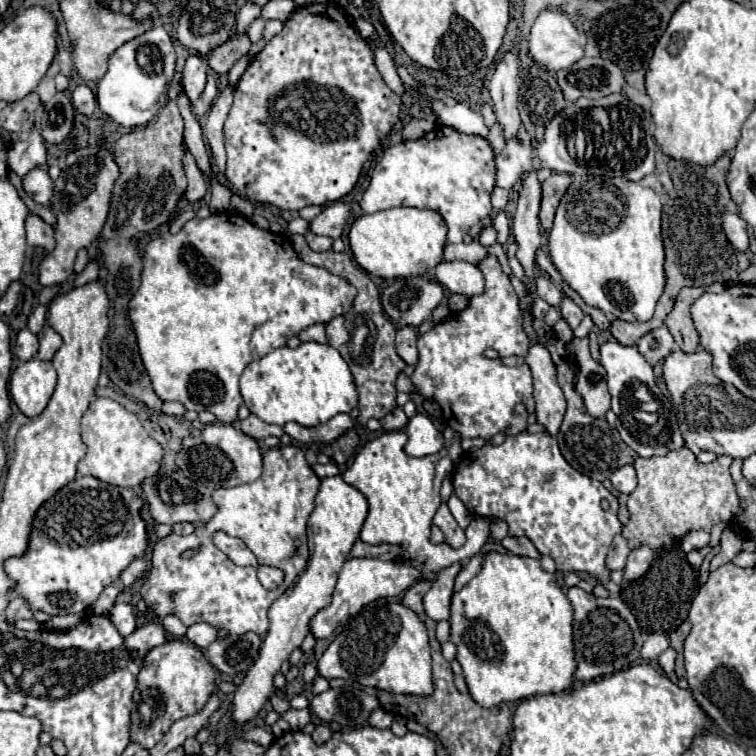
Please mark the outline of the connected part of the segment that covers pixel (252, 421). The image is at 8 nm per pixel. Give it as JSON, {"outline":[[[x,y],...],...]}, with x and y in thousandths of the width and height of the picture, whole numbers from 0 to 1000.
{"outline":[[[331,548],[325,556],[320,556],[320,571],[328,574],[331,579],[336,579],[336,582],[349,582],[354,577],[368,577],[370,579],[376,574],[376,569],[370,563],[352,561],[352,558],[341,556],[341,550],[336,550],[336,548]]]}

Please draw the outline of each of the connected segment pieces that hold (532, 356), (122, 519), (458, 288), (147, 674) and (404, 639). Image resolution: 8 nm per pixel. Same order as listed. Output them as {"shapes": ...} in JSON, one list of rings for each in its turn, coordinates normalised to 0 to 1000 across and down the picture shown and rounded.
{"shapes":[[[[706,421],[706,437],[712,439],[717,455],[714,458],[701,458],[698,463],[698,471],[693,474],[685,474],[683,471],[676,472],[661,472],[659,467],[653,463],[646,462],[642,464],[640,470],[646,474],[660,474],[661,478],[672,484],[684,484],[685,481],[698,481],[701,489],[704,489],[704,497],[706,497],[706,550],[709,550],[709,558],[717,561],[722,566],[722,571],[728,577],[735,577],[738,574],[738,566],[743,561],[743,553],[746,553],[746,545],[749,545],[749,529],[746,529],[746,521],[735,505],[735,484],[722,463],[722,452],[728,450],[728,431],[720,426],[720,423],[712,423]]],[[[124,630],[98,632],[93,640],[79,646],[56,672],[50,672],[42,698],[40,698],[40,720],[29,735],[16,735],[5,741],[5,757],[19,767],[16,786],[32,791],[40,807],[56,807],[66,815],[77,812],[106,812],[114,807],[132,783],[146,775],[161,754],[180,738],[193,730],[193,690],[185,683],[188,659],[172,648],[140,640]]],[[[598,344],[598,347],[579,347],[571,357],[579,376],[593,381],[595,386],[614,389],[614,392],[630,392],[640,384],[640,365],[638,360],[619,347]]],[[[225,847],[209,857],[201,857],[190,881],[183,892],[180,915],[185,918],[185,929],[175,934],[172,944],[172,976],[188,989],[204,989],[209,979],[225,966],[225,960],[246,947],[262,944],[278,921],[286,915],[286,894],[280,878],[272,868],[251,849]]],[[[497,794],[468,815],[431,857],[418,884],[431,899],[471,899],[521,918],[569,921],[574,915],[566,836],[542,804],[521,794]]]]}

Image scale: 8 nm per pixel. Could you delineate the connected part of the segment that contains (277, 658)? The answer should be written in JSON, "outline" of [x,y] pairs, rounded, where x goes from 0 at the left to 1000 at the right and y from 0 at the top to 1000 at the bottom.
{"outline":[[[434,630],[423,635],[423,648],[415,659],[415,675],[407,685],[406,721],[409,726],[407,746],[405,754],[397,757],[384,772],[384,778],[362,794],[354,810],[357,831],[352,844],[347,847],[344,868],[328,886],[323,902],[315,907],[310,918],[310,937],[304,952],[312,960],[320,960],[341,947],[354,921],[362,915],[362,894],[370,889],[370,881],[376,873],[384,870],[384,865],[399,852],[399,847],[407,839],[410,817],[431,804],[437,799],[447,757],[452,746],[460,741],[460,733],[466,728],[466,720],[476,709],[476,698],[487,683],[487,667],[479,651],[474,651],[468,643],[452,635],[452,630]]]}

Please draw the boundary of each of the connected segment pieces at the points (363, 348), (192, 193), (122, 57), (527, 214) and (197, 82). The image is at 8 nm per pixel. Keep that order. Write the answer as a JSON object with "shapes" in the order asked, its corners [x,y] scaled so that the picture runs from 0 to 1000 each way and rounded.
{"shapes":[[[[394,310],[384,312],[384,320],[389,325],[389,331],[394,333],[394,339],[413,352],[423,352],[429,357],[434,357],[437,362],[444,362],[450,368],[455,368],[460,376],[466,376],[474,389],[466,399],[466,407],[452,415],[439,421],[431,429],[431,444],[434,444],[434,455],[439,455],[450,471],[458,476],[466,497],[468,497],[468,508],[474,516],[474,561],[484,561],[487,553],[497,553],[503,556],[505,550],[511,550],[519,540],[524,540],[524,500],[526,495],[537,487],[537,479],[524,468],[521,463],[521,442],[524,434],[521,429],[508,418],[505,402],[503,402],[503,389],[497,376],[487,368],[487,362],[458,336],[442,336],[442,333],[415,333],[407,328],[405,317]]],[[[243,193],[243,206],[241,206],[241,214],[243,214],[243,228],[246,228],[246,235],[249,235],[249,249],[246,249],[246,265],[249,267],[262,267],[270,262],[275,246],[272,246],[272,238],[267,233],[267,225],[259,220],[259,212],[257,206],[249,201],[249,196]]],[[[201,37],[177,53],[161,58],[151,71],[146,71],[143,93],[130,106],[127,135],[130,143],[143,151],[153,164],[167,169],[193,167],[209,148],[212,138],[220,130],[222,111],[230,101],[233,69],[228,53],[217,37]]],[[[709,228],[696,230],[690,238],[690,251],[685,259],[685,275],[680,283],[680,296],[677,296],[677,312],[685,320],[685,333],[683,341],[693,352],[696,362],[706,368],[706,341],[709,331],[717,323],[714,312],[714,294],[712,294],[712,280],[714,280],[714,262],[717,262],[717,246],[709,235]]],[[[251,74],[241,93],[241,114],[251,135],[259,135],[262,127],[267,124],[272,114],[272,101],[275,101],[275,82],[270,77]]]]}

